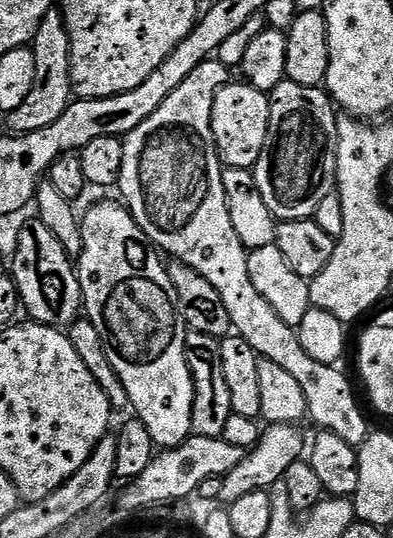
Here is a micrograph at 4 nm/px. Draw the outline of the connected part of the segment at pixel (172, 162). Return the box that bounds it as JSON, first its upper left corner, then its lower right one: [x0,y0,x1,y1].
[118,58,369,445]

